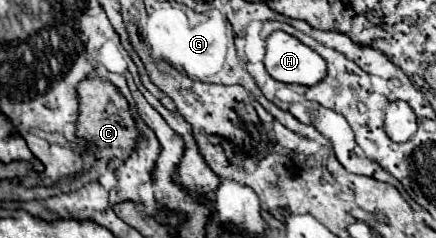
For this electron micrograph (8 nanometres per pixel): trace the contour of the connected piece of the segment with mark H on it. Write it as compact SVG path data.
M282 30L272 32L266 38L264 66L274 80L284 84L316 86L328 74L320 54Z

